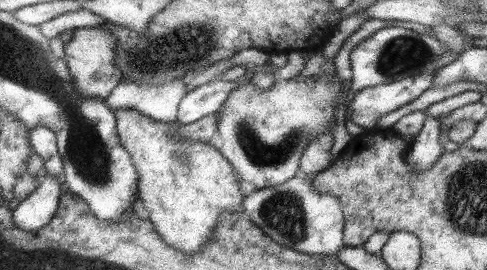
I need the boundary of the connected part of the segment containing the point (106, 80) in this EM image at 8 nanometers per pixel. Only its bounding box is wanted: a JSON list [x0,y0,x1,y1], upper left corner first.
[63,24,120,98]

